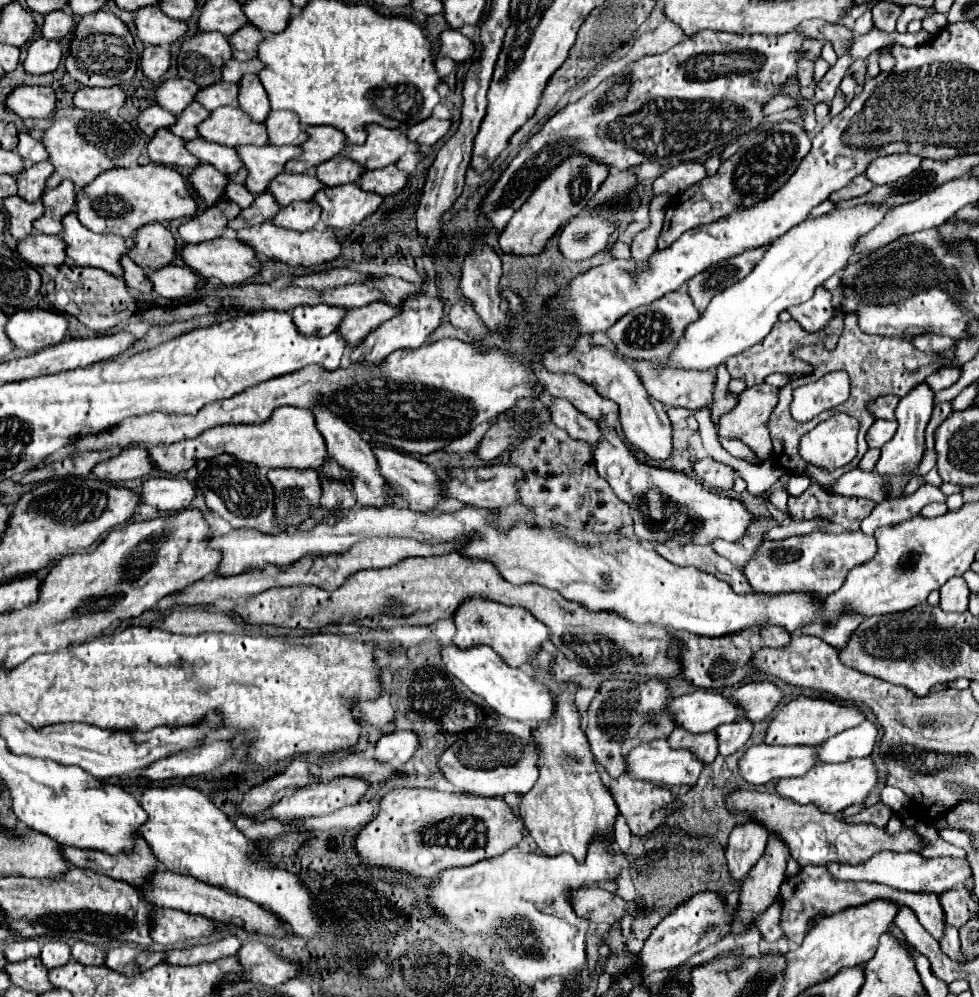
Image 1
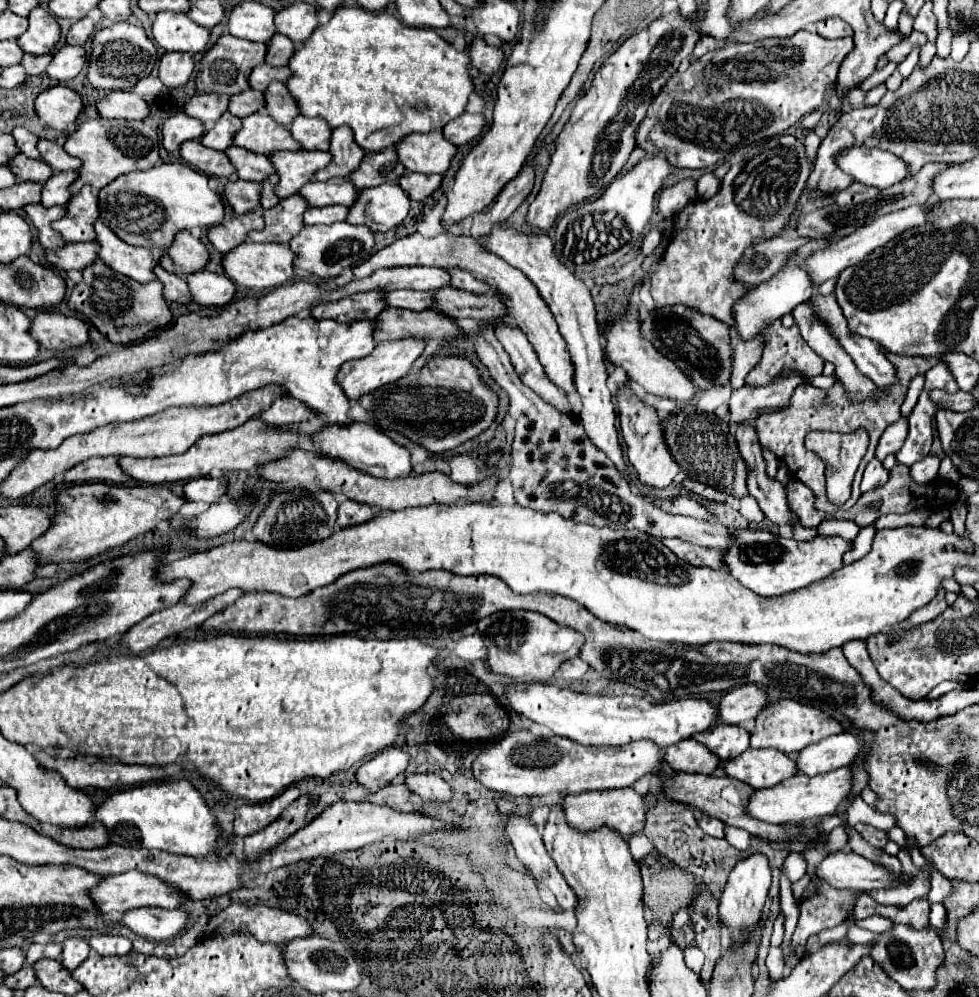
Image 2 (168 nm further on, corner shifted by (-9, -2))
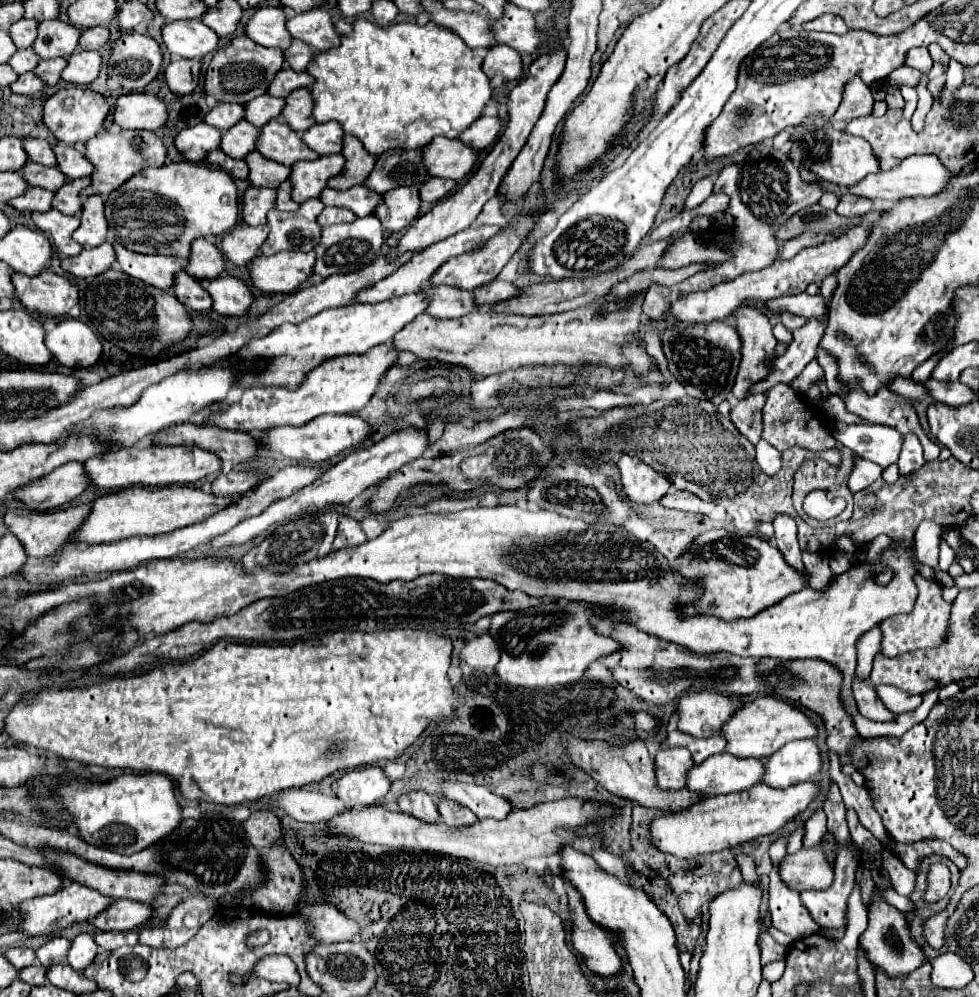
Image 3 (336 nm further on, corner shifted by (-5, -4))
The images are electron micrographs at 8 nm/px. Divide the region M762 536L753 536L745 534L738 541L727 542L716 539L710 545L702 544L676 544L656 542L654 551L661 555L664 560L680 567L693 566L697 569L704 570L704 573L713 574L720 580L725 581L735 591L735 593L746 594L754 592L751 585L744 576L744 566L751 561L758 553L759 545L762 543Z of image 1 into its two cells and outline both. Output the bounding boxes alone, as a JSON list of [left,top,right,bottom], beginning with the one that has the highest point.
[[710,534,762,568],[654,542,754,593]]

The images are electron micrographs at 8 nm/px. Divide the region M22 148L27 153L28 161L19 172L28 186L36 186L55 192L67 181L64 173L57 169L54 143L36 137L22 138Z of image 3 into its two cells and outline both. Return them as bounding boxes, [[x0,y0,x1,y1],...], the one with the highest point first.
[[21,137,57,167],[19,160,67,192]]

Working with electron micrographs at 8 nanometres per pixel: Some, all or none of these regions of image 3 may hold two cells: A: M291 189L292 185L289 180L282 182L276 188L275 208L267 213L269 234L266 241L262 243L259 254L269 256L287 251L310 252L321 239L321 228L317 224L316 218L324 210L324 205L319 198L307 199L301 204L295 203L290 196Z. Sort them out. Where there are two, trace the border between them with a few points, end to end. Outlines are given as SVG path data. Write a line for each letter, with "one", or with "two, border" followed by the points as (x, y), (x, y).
A: two, border (300, 204), (296, 210), (291, 211), (275, 208)

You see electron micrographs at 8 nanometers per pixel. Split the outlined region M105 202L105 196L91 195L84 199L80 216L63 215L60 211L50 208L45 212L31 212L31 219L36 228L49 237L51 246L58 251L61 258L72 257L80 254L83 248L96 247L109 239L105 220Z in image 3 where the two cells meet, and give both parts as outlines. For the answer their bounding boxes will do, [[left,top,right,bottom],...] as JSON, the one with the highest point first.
[[72,195,109,248],[31,208,83,258]]

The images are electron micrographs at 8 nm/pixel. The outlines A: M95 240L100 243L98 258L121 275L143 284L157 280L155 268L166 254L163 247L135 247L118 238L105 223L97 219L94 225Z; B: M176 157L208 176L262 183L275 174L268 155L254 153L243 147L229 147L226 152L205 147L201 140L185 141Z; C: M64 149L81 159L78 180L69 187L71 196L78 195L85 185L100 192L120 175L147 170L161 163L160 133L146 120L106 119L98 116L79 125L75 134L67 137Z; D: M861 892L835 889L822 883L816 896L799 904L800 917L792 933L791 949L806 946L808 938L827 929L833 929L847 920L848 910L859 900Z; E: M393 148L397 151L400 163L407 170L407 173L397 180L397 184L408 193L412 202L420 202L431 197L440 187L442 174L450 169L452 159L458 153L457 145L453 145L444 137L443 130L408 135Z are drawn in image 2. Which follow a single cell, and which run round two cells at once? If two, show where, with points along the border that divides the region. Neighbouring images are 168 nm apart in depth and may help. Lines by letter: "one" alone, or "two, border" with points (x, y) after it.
A: one
B: two, border (226, 152), (225, 154), (235, 168), (236, 176)
C: one
D: one
E: two, border (407, 172), (424, 173), (441, 174)

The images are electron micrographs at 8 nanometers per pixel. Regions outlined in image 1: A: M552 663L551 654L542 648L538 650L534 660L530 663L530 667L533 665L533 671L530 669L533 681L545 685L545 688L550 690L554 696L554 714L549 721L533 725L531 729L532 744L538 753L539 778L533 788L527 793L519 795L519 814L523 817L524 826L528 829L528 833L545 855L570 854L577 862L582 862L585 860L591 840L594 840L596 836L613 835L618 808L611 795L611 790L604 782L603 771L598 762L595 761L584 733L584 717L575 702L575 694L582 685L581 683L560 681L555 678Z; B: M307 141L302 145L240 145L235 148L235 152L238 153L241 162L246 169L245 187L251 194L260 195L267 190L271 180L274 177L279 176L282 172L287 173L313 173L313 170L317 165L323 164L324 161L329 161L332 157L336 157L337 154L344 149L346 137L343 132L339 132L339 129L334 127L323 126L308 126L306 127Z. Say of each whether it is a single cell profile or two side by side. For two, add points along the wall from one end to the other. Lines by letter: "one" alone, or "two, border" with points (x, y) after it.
A: one
B: two, border (298, 145), (301, 152), (283, 166), (285, 170)

